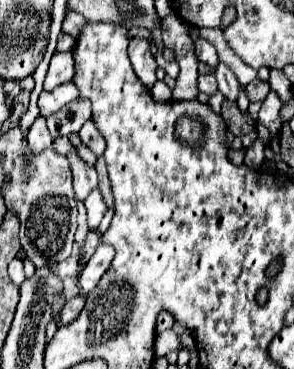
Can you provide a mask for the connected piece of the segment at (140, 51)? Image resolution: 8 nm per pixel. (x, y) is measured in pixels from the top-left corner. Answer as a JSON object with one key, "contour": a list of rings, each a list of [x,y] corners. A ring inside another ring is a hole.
{"contour":[[[132,37],[130,47],[128,47],[128,55],[130,55],[132,67],[134,67],[136,75],[138,75],[138,79],[142,81],[144,87],[150,89],[156,83],[158,65],[150,51],[149,42],[140,37]]]}

